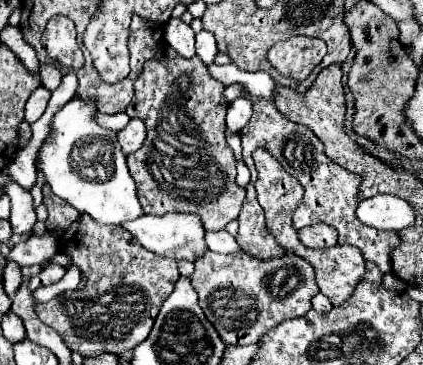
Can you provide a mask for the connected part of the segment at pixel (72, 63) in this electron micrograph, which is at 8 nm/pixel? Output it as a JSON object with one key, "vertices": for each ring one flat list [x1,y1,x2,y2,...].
{"vertices":[[55,17,47,23,47,31,41,37,41,43,47,55,65,67,81,69,83,67,83,53,77,45,77,31,71,19]]}

